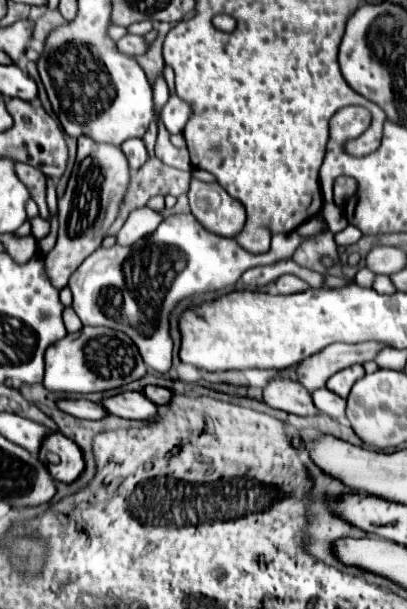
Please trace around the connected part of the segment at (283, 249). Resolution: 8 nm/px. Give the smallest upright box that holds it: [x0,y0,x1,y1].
[70,214,304,372]

